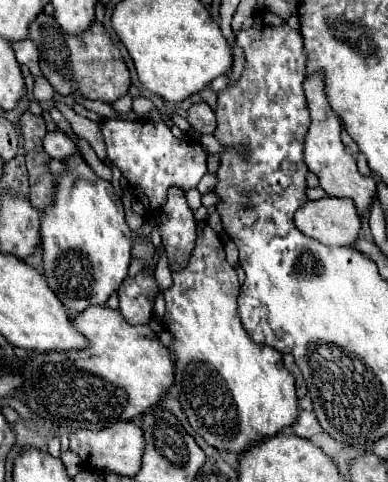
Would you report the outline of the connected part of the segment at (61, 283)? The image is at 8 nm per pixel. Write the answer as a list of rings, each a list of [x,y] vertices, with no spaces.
[[[72,157],[66,163],[68,173],[64,177],[58,177],[56,201],[50,209],[46,209],[42,217],[40,233],[44,251],[44,275],[48,279],[48,285],[66,305],[66,309],[72,311],[70,317],[76,317],[90,305],[104,305],[126,279],[132,259],[132,231],[126,225],[124,207],[118,195],[114,195],[114,187],[108,181],[100,179],[80,157]]]

